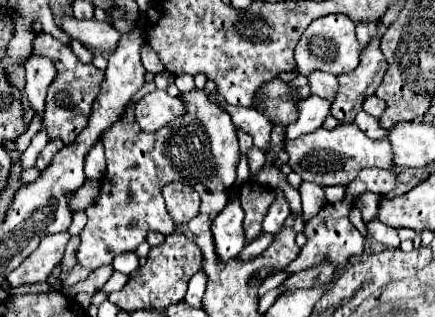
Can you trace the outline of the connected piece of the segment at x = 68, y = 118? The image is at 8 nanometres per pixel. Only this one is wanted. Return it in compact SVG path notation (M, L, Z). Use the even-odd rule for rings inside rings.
M44 32L36 34L34 52L38 52L38 56L50 58L58 72L54 82L50 84L50 92L46 96L46 112L42 118L44 130L48 132L50 138L60 138L62 142L72 144L76 140L76 136L82 132L82 128L86 128L86 124L88 124L92 104L98 98L98 90L104 80L104 72L94 68L92 64L82 64L76 58L76 54L70 50L70 46L62 44L60 40L56 40L54 36L44 34Z

